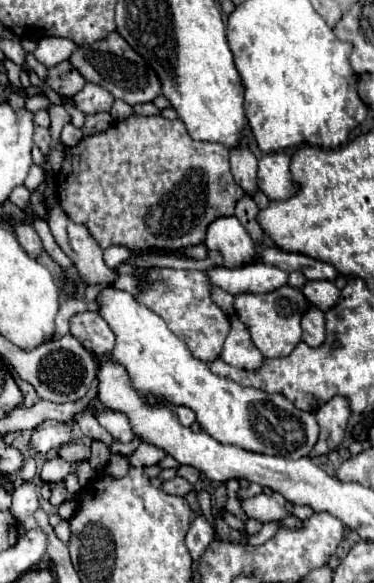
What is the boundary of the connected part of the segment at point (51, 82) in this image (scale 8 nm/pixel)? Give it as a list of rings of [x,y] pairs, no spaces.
[[[63,61],[63,63],[49,69],[49,77],[47,77],[45,83],[55,93],[65,95],[65,97],[73,97],[77,91],[83,89],[85,79],[81,77],[81,73],[69,61]]]

